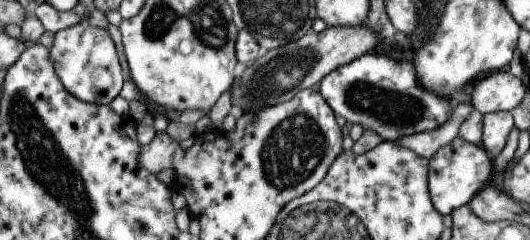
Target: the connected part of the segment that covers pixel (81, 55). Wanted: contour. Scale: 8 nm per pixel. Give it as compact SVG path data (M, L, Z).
M84 20L72 28L55 32L54 42L49 50L54 72L74 98L90 104L109 105L119 96L124 86L122 67L116 45L106 29L91 26Z

